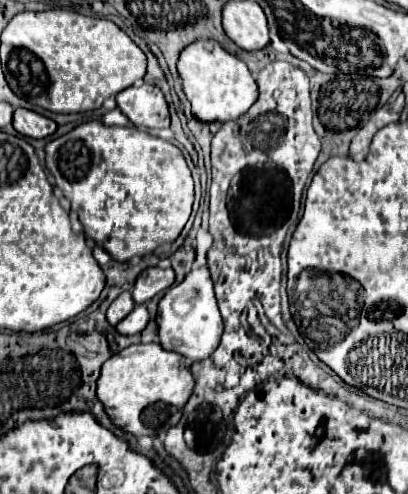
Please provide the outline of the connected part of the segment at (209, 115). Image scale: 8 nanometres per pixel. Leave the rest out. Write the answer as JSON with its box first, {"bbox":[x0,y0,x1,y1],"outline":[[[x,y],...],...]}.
{"bbox":[176,39,258,123],"outline":[[[198,39],[198,41],[190,43],[190,47],[184,47],[182,55],[178,57],[176,67],[178,67],[178,75],[182,79],[182,89],[188,97],[188,101],[192,103],[192,113],[200,121],[224,123],[224,121],[238,119],[240,115],[244,115],[250,109],[250,105],[258,97],[256,81],[252,79],[246,63],[240,61],[238,57],[230,55],[228,51],[224,51],[212,39],[208,39],[208,41]]]}

